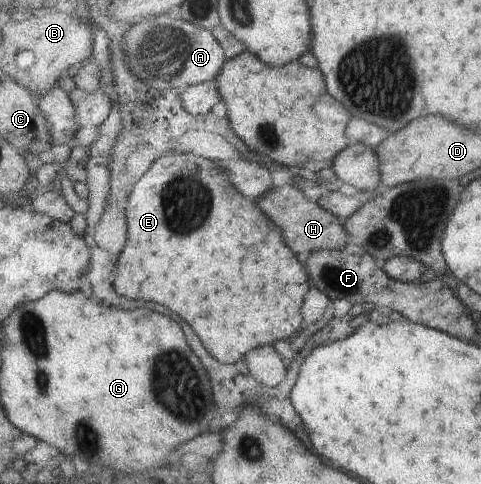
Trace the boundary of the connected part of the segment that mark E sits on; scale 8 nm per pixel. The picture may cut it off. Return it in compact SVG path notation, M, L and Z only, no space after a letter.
M177 149L167 152L159 157L153 167L133 185L130 195L129 205L127 205L128 240L123 253L119 256L116 275L114 276L115 291L126 298L135 301L155 301L171 311L179 313L201 337L205 343L207 351L224 364L234 364L244 362L246 355L257 348L274 345L277 341L290 339L299 331L304 323L302 308L304 307L306 296L313 283L309 277L308 269L299 262L293 249L285 243L285 233L275 225L274 220L267 217L253 198L244 196L231 183L229 175L217 165L216 161L205 159L193 154L179 153Z

